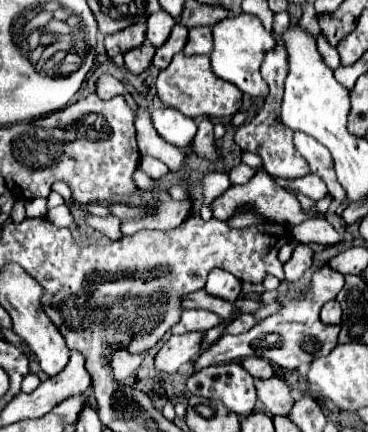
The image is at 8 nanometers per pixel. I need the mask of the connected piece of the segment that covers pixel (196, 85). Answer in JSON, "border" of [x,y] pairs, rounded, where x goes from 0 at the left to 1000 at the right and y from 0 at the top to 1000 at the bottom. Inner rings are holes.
{"border":[[[481,123],[481,132],[470,132],[465,150],[432,169],[427,220],[454,248],[470,248],[524,275],[552,271],[552,266],[563,266],[563,271],[639,266],[655,248],[655,225],[660,225],[655,211],[633,192],[595,183],[573,164],[568,127],[503,127],[503,123]]]}

